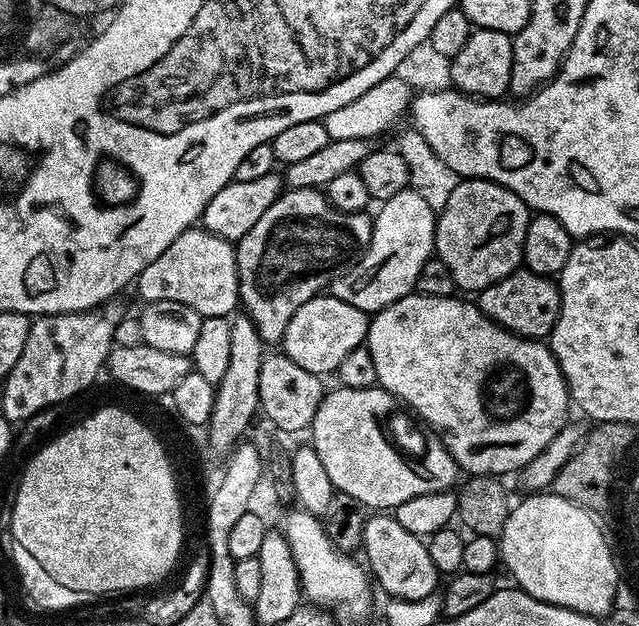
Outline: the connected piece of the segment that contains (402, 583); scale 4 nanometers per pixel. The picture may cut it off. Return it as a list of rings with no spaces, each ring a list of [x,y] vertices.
[[[370,515],[362,530],[360,547],[365,550],[363,560],[376,587],[381,587],[386,592],[386,597],[395,600],[418,600],[432,596],[438,591],[439,573],[435,562],[431,562],[428,543],[422,537],[411,534],[411,530],[403,530],[396,515]]]

